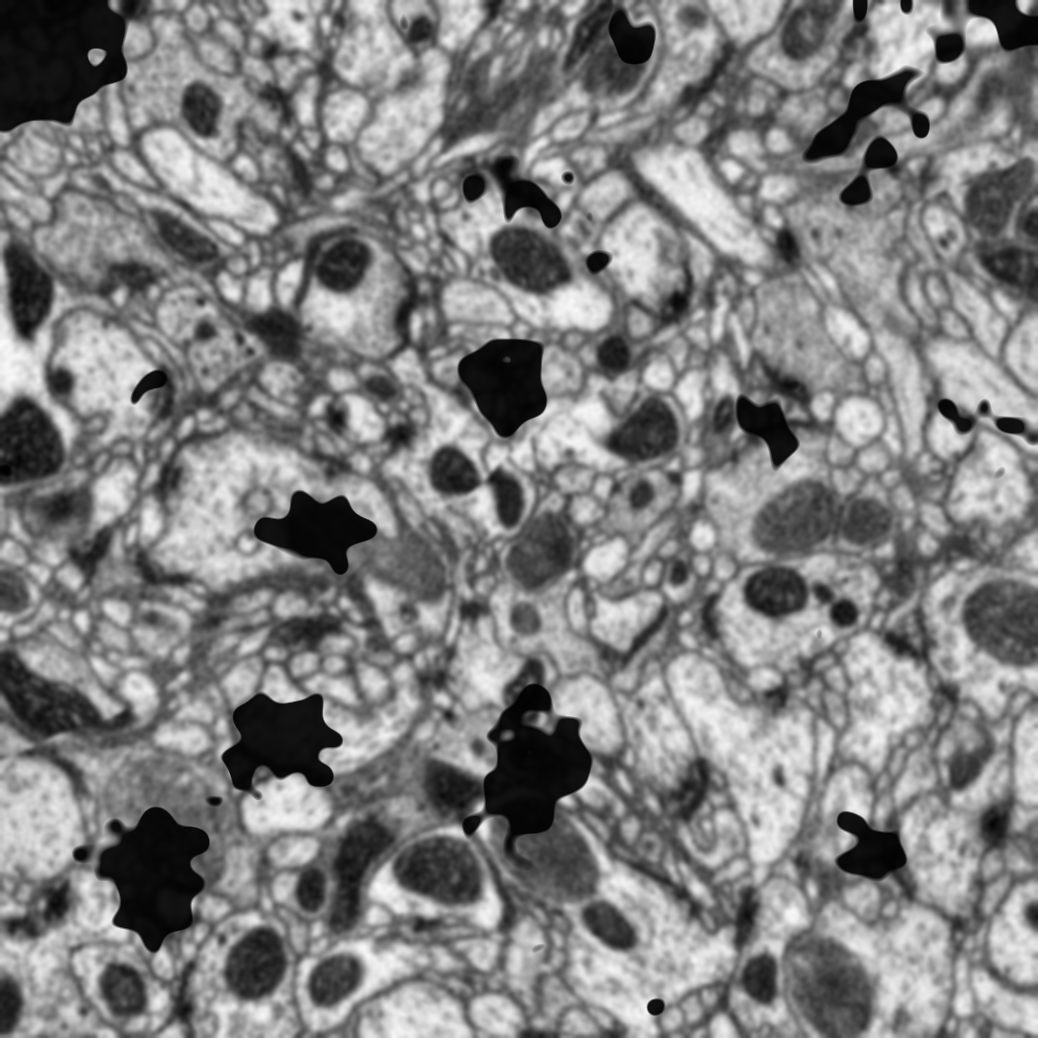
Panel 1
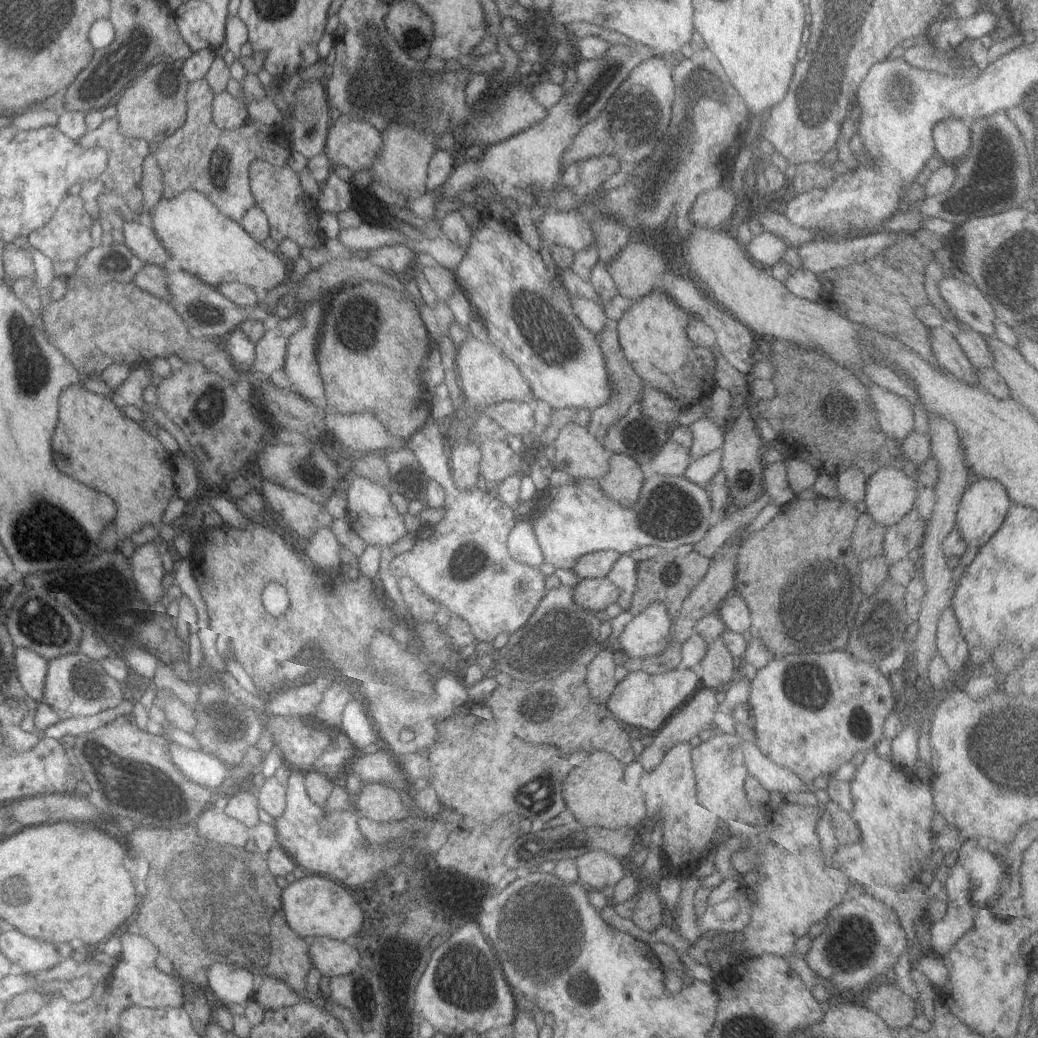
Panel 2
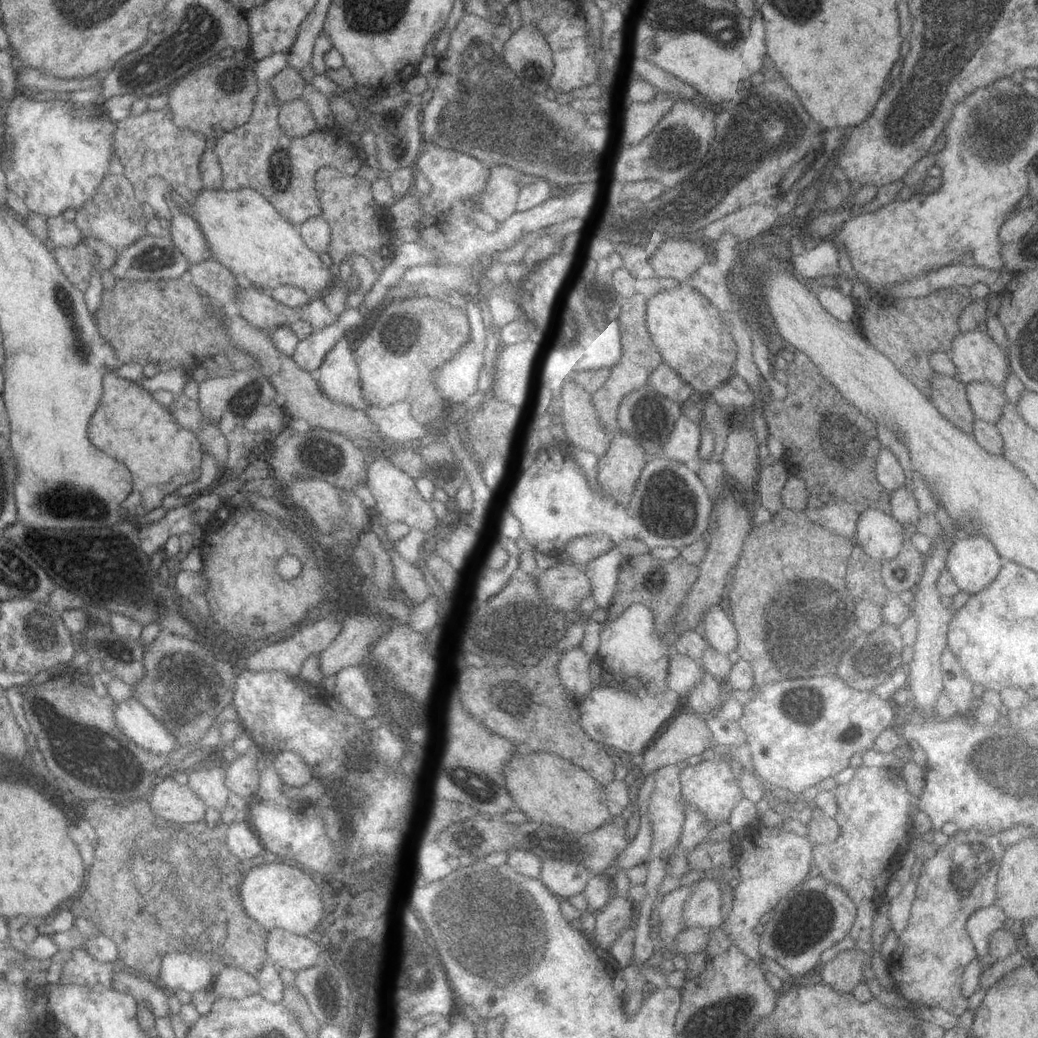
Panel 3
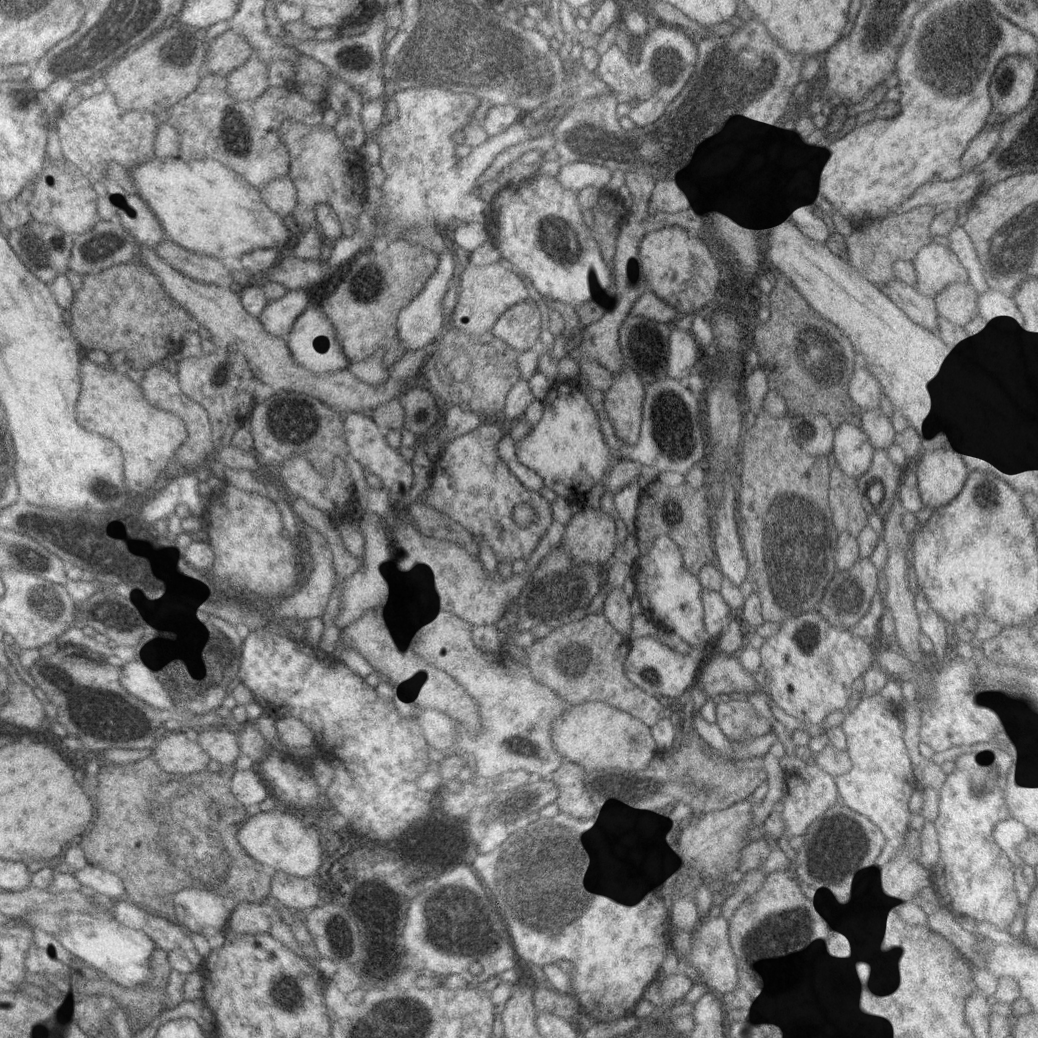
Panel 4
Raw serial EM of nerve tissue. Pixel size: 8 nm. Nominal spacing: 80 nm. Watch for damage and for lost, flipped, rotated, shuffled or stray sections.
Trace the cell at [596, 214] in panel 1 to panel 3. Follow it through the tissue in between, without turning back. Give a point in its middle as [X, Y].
[678, 259]

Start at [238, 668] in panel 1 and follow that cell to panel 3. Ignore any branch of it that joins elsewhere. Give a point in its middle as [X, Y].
[241, 778]

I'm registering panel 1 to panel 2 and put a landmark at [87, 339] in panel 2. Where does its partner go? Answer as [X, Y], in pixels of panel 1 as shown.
[84, 263]

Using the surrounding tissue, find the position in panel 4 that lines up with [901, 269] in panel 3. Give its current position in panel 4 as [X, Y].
[871, 190]

